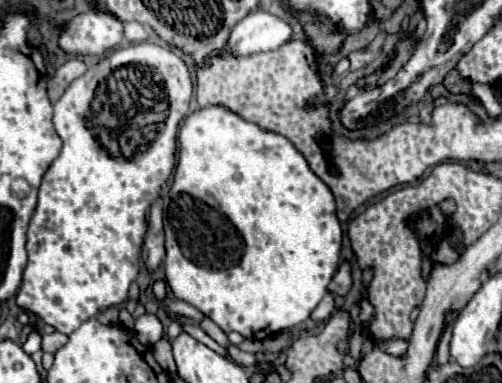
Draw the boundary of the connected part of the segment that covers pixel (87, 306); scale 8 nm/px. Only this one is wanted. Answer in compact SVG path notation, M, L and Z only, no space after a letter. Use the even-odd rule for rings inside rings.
M137 43L137 45L129 45L125 49L117 49L117 51L111 51L107 57L103 57L97 65L93 65L91 69L87 69L87 73L79 79L75 79L71 83L71 87L63 93L63 97L55 103L55 115L53 115L53 125L55 125L55 131L57 135L61 137L63 141L63 149L61 153L57 155L57 159L51 163L51 167L47 169L47 173L43 175L43 181L41 181L41 187L39 187L39 203L37 203L37 209L31 217L31 223L29 223L29 231L27 231L27 253L29 253L29 261L27 261L27 267L23 271L23 283L17 291L17 305L19 309L23 311L29 311L33 315L37 315L43 323L47 325L53 325L57 331L61 333L73 333L83 321L95 317L101 309L107 309L107 307L117 307L121 305L125 299L127 299L127 291L129 291L129 285L135 281L137 273L139 273L139 253L141 253L141 247L143 247L143 237L145 237L145 231L147 231L147 209L151 207L151 203L159 197L159 191L161 187L167 183L169 175L173 173L173 167L175 167L175 153L177 153L177 145L175 145L175 135L177 135L177 129L179 129L179 123L181 119L187 115L187 107L189 107L189 101L191 101L191 93L193 93L193 73L187 69L185 61L181 57L177 57L173 51L165 49L165 47L159 47L159 45L153 45L153 43ZM115 77L115 81L119 81L119 85L123 85L125 93L119 95L119 111L123 109L123 113L119 115L119 125L121 129L101 129L99 127L99 121L93 119L93 99L97 95L97 91L101 87L107 87L107 81Z

